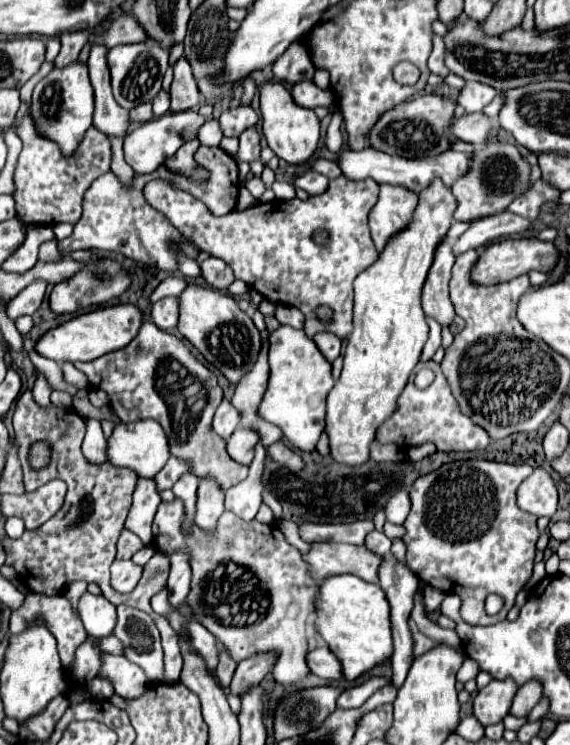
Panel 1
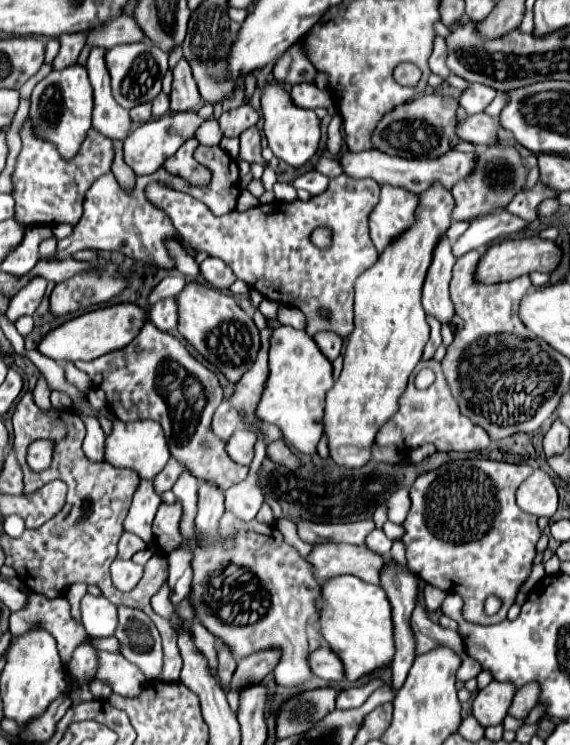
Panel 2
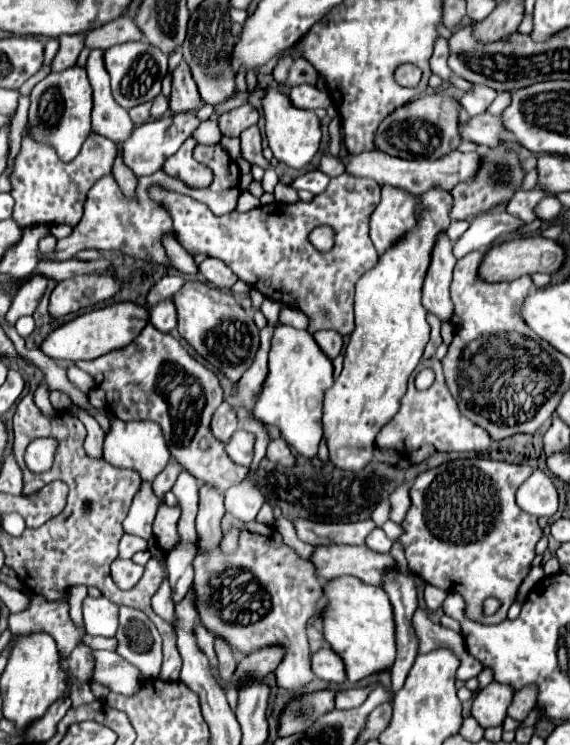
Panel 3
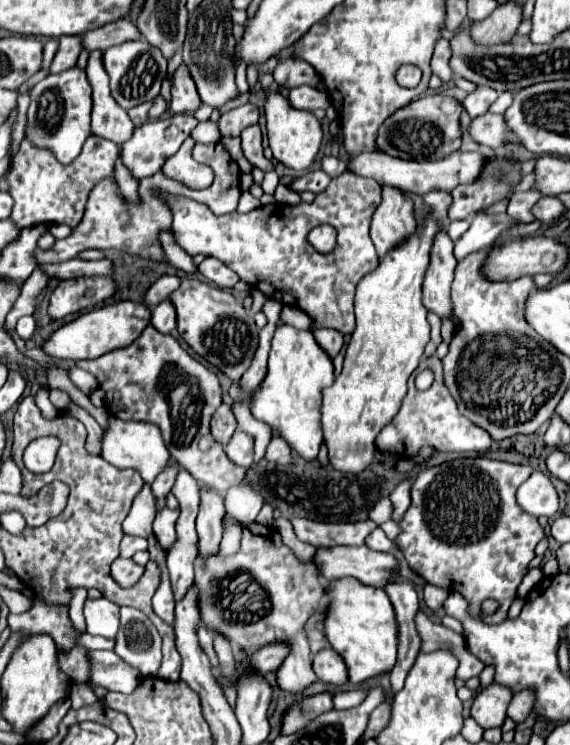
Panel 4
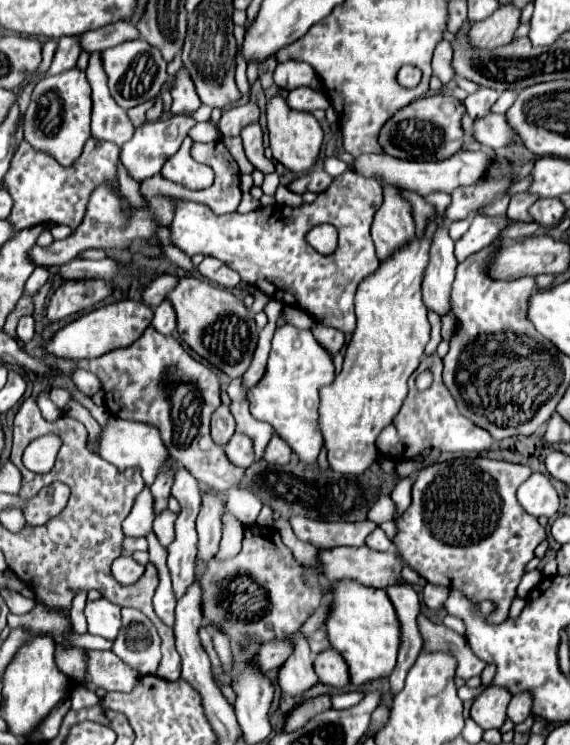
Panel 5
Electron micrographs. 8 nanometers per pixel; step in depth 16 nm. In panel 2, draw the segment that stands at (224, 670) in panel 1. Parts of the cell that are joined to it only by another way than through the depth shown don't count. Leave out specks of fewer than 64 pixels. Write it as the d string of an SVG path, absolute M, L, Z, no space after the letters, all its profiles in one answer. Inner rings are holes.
M218 640L216 642L216 648L218 648L218 660L220 660L220 664L218 664L218 680L220 680L220 684L224 686L224 688L228 688L228 684L230 684L230 680L232 680L232 674L234 674L234 670L236 670L236 660L230 656L230 652L228 652L228 648Z

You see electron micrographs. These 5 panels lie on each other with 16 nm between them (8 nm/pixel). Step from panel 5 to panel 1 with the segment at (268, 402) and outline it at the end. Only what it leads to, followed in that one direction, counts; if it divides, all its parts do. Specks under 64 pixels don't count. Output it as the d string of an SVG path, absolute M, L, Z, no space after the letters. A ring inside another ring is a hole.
M280 326L270 334L268 362L270 382L258 412L264 420L276 424L294 448L300 452L312 452L324 430L326 396L334 386L330 374L332 366L324 360L324 356L320 356L314 340L292 326Z

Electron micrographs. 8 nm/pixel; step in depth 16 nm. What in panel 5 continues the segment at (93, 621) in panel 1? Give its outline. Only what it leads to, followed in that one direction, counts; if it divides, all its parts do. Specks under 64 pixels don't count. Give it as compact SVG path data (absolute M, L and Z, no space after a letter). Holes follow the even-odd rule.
M106 598L86 600L84 614L90 634L116 640L116 632L120 630L120 606L108 602Z

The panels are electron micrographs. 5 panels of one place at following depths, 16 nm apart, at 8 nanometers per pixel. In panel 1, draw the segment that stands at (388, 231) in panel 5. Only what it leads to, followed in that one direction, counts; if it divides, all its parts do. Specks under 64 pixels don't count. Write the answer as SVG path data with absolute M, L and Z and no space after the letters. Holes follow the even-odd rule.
M380 184L378 202L370 210L370 232L378 250L384 250L388 238L406 228L416 208L416 200L416 192L404 186Z

